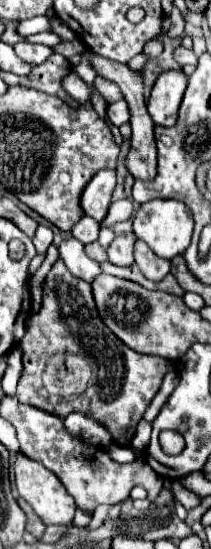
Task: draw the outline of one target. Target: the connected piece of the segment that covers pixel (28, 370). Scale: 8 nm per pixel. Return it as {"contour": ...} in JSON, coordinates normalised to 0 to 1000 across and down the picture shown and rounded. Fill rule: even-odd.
{"contour":[[[284,470],[256,477],[218,503],[199,561],[171,576],[133,579],[123,612],[95,623],[95,634],[114,641],[114,681],[76,710],[76,725],[95,732],[246,750],[284,761],[313,761],[332,750],[436,754],[521,783],[540,805],[569,812],[616,812],[645,772],[758,710],[768,689],[825,674],[825,663],[758,648],[645,652],[664,648],[654,641],[626,641],[607,630],[588,630],[521,601],[502,608],[502,594],[483,597],[483,579],[464,576],[455,554],[436,546],[436,521],[341,503]],[[313,641],[379,645],[379,656],[408,656],[408,678],[427,678],[427,692],[398,718],[265,721],[209,707],[209,674],[227,652]]]}

